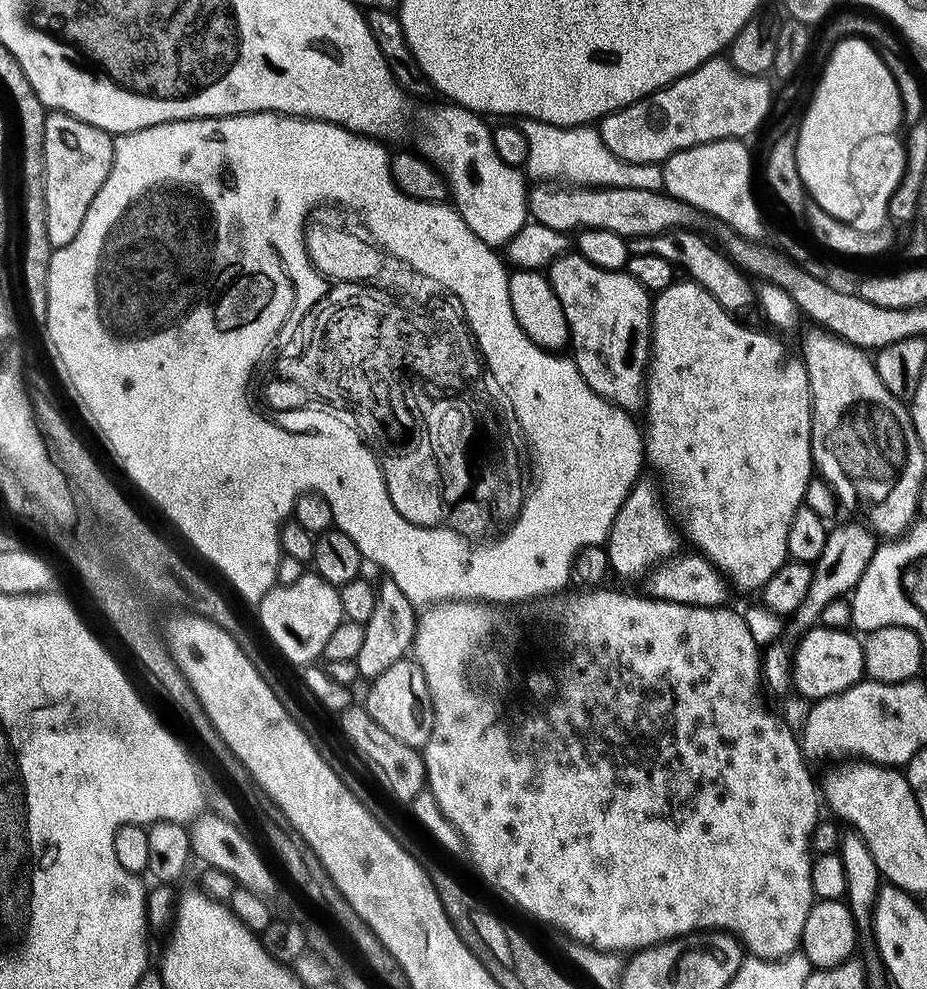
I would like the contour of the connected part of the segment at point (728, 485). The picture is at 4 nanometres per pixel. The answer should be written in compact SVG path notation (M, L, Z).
M687 278L672 283L669 288L655 293L652 302L652 347L646 369L646 399L642 405L642 435L647 467L657 472L655 475L666 489L667 499L672 499L671 507L676 507L675 515L680 515L683 535L693 544L695 551L711 562L723 574L733 589L740 592L760 590L764 584L788 560L786 533L794 514L805 503L804 495L808 492L808 479L814 476L812 463L812 391L803 359L788 356L788 352L768 332L759 332L756 328L747 328L740 324L737 317L718 303L703 288Z

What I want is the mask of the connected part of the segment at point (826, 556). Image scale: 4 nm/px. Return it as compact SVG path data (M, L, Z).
M852 523L856 524L842 524L836 528L834 526L829 531L822 557L812 566L812 580L808 586L808 592L787 621L788 636L789 634L792 638L803 636L820 622L820 616L828 604L849 595L874 555L878 545L877 537L863 523Z

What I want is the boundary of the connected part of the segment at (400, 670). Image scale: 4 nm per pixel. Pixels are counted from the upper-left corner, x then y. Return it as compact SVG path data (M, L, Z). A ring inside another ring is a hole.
M405 658L394 662L394 666L382 670L382 674L375 676L369 684L372 685L368 688L368 697L362 700L362 704L367 708L370 718L374 718L374 722L384 727L393 738L398 738L398 742L423 749L434 726L434 714L430 686L426 686L426 678L415 659Z

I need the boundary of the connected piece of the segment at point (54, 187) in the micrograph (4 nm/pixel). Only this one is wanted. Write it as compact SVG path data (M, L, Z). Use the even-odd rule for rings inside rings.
M49 111L44 118L44 201L46 238L55 250L74 242L94 194L112 169L113 137L65 112Z

